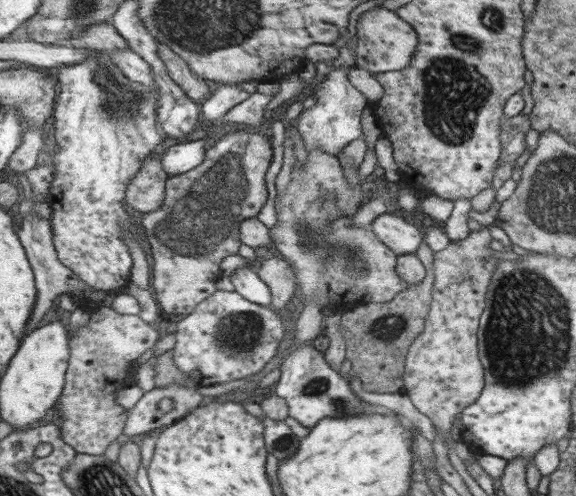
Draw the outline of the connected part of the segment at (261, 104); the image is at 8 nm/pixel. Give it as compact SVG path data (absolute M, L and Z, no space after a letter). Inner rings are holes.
M255 91L246 101L227 113L223 120L248 124L260 130L269 130L270 124L267 123L267 118L264 117L264 109L270 101L272 101L272 96Z

